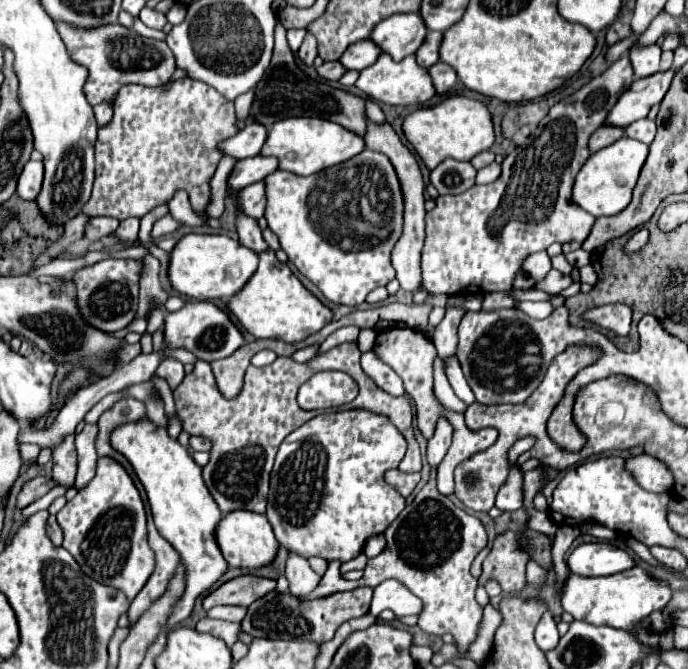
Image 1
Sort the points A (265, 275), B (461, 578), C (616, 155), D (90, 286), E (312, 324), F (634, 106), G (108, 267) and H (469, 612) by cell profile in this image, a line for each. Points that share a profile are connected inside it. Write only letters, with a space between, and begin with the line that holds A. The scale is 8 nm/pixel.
A E
B H
C
D G
F

